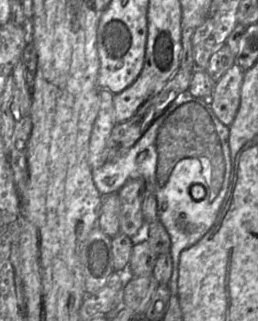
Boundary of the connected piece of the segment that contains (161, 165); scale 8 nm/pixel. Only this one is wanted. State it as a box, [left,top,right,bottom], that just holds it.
[92,91,232,296]

